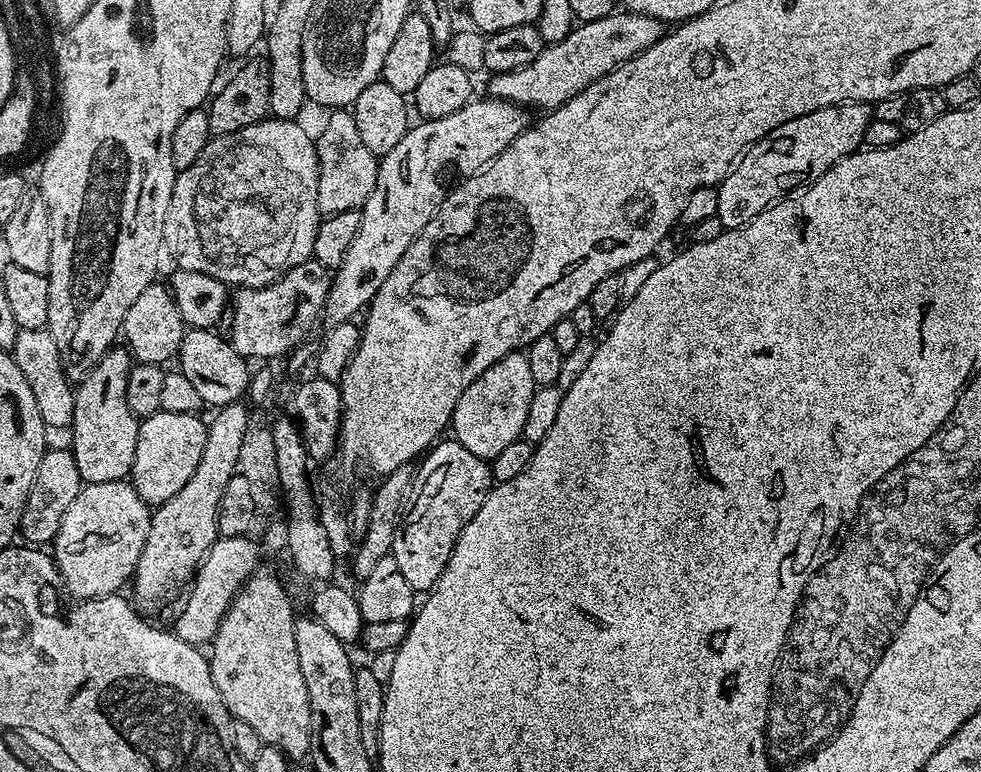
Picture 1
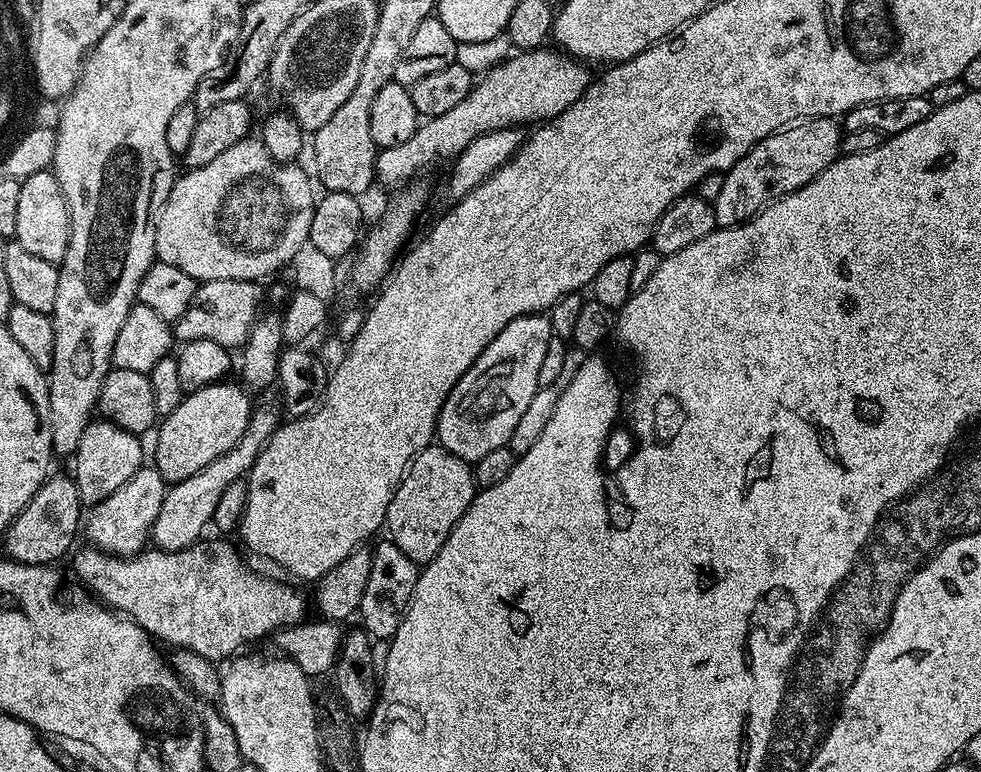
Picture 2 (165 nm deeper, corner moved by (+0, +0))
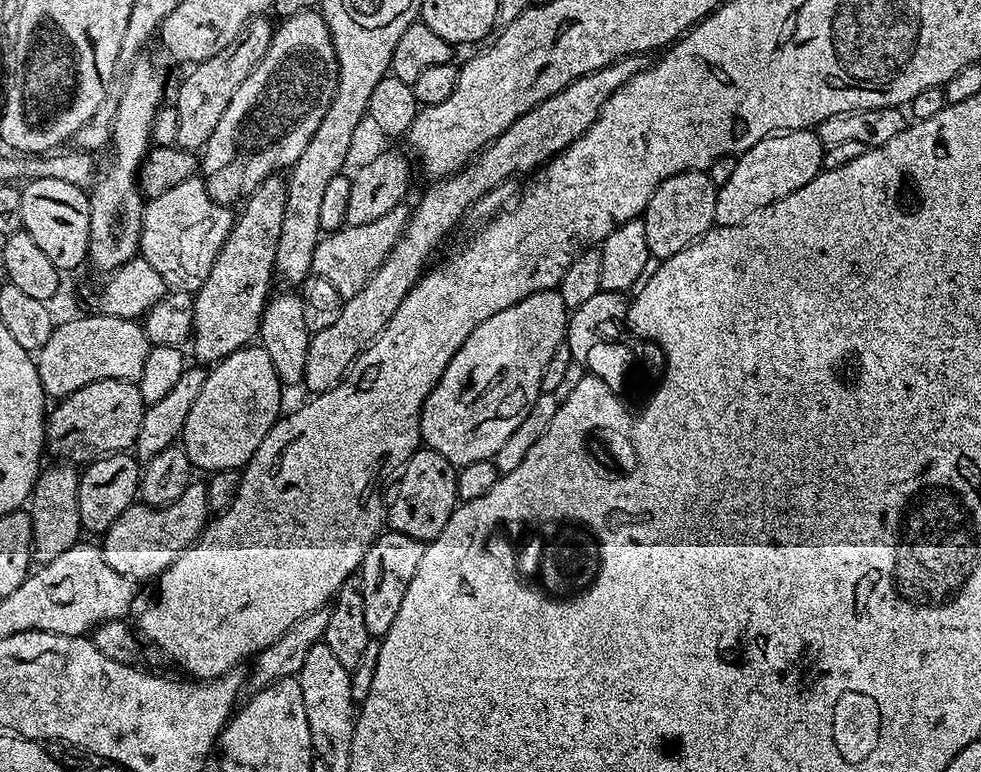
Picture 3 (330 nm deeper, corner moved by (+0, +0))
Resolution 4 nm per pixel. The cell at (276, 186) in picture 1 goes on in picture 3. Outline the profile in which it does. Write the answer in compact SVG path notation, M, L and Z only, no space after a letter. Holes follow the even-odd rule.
M203 179L187 180L174 186L174 190L166 190L166 194L153 196L145 203L139 255L144 256L146 262L150 262L154 270L158 270L158 274L162 274L169 289L194 294L202 286L206 274L210 274L210 266L214 266L214 258L218 258L218 250L222 250L233 223L233 209L214 202L204 189Z

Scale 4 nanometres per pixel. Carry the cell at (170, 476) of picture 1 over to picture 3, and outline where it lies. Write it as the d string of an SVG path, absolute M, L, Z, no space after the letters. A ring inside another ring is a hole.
M245 346L219 361L208 372L206 382L202 386L202 394L190 406L190 414L186 414L186 426L182 433L182 447L190 458L193 469L204 471L204 474L230 470L240 470L258 450L262 438L275 426L282 415L280 409L280 391L282 385L274 370L274 362L270 362L270 354L259 346Z

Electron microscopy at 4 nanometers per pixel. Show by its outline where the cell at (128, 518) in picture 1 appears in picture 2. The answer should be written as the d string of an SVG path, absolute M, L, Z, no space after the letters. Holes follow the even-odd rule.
M141 466L126 486L118 486L110 498L95 504L89 516L87 513L86 532L88 528L88 536L92 539L89 541L101 552L110 552L121 558L141 551L149 543L158 510L162 510L165 491L166 482L155 466Z

